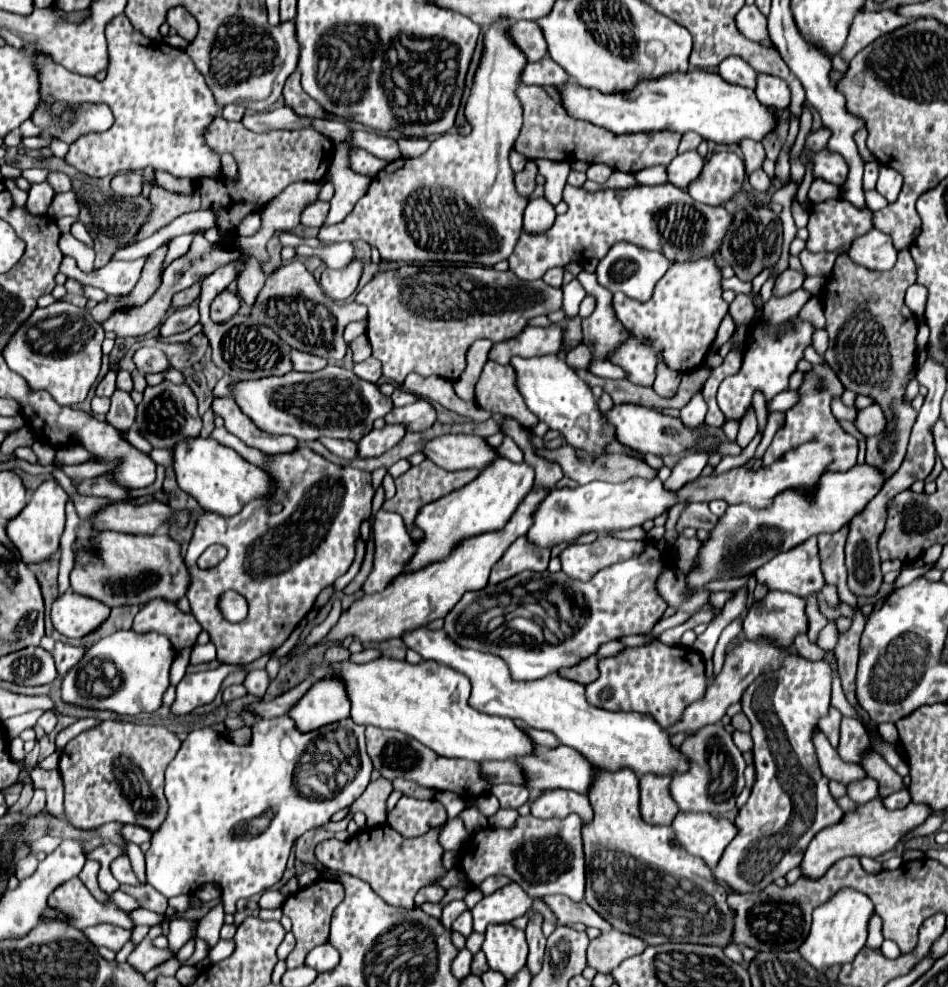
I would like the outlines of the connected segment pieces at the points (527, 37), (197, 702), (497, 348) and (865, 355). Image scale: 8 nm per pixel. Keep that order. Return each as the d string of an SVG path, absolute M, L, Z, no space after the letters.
M514 22L508 28L508 36L526 56L546 56L546 40L536 22Z
M222 664L214 670L186 674L176 688L176 702L172 704L172 712L180 716L192 712L198 706L210 704L216 698L222 680L232 672L232 668L234 666L230 664Z
M550 324L546 328L526 326L524 332L512 340L498 342L490 350L490 360L508 364L512 356L544 356L558 354L562 348L562 326Z
M908 250L898 252L898 262L888 272L874 272L868 268L862 268L860 264L854 264L850 256L838 256L834 264L834 278L830 278L822 290L822 306L826 314L826 330L830 334L830 348L826 350L824 358L828 366L836 372L836 376L842 380L844 388L866 394L886 412L886 432L880 432L878 436L866 438L866 462L870 466L880 468L886 472L886 476L894 474L904 456L908 446L908 436L912 430L912 424L916 422L918 412L912 408L910 402L906 402L906 386L908 376L916 368L916 334L918 334L918 320L912 318L910 308L904 304L904 294L910 284L914 284L916 272L914 272L914 260Z

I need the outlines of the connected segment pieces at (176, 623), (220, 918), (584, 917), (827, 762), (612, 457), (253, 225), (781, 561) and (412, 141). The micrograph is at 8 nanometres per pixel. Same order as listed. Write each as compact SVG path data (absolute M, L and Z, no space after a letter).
M150 600L134 618L134 632L158 632L168 636L172 646L180 652L182 648L194 646L202 626L192 614L184 614L176 604L166 600Z
M219 903L199 921L196 938L203 939L213 948L220 939L220 930L224 924L223 903Z
M556 894L556 896L546 896L544 902L552 908L552 912L558 916L558 924L574 924L582 922L588 928L598 928L600 932L612 930L612 926L598 916L596 910L592 910L586 902L572 902L568 896Z
M816 728L814 736L812 736L812 744L816 748L816 760L818 766L822 768L822 774L828 780L838 780L842 784L848 784L852 780L860 780L866 776L864 768L858 764L848 764L844 760L840 760L838 752L830 746L830 742L826 740L826 736Z
M562 444L556 450L538 448L538 454L544 460L560 464L564 476L576 480L578 484L588 484L594 480L626 482L628 478L634 476L652 478L658 474L648 464L624 454L604 454L604 456L590 456L590 460L578 460L578 452L574 452L570 444Z
M254 212L254 214L246 216L246 220L240 224L238 236L252 236L258 232L258 228L260 228L260 212Z
M816 538L778 554L768 564L758 568L756 582L764 584L768 590L790 592L800 598L818 594L824 586L824 576L820 572Z
M398 138L398 148L402 158L416 158L422 156L430 146L428 138Z

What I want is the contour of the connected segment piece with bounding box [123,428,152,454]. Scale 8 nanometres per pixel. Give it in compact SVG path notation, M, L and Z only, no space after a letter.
M130 428L123 432L124 439L142 452L149 454L152 445L136 429Z

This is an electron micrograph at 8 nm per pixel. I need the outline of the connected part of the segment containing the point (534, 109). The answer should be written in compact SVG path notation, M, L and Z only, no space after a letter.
M520 85L516 91L518 100L524 108L524 126L516 140L514 150L526 156L528 160L548 158L548 160L584 160L588 164L602 162L608 164L612 170L620 172L638 172L642 168L654 166L654 164L670 164L670 160L678 154L680 134L662 130L660 132L660 152L658 144L654 142L652 132L634 132L634 134L614 134L606 128L594 126L584 120L574 120L566 114L566 110L552 100L544 88L540 86Z

